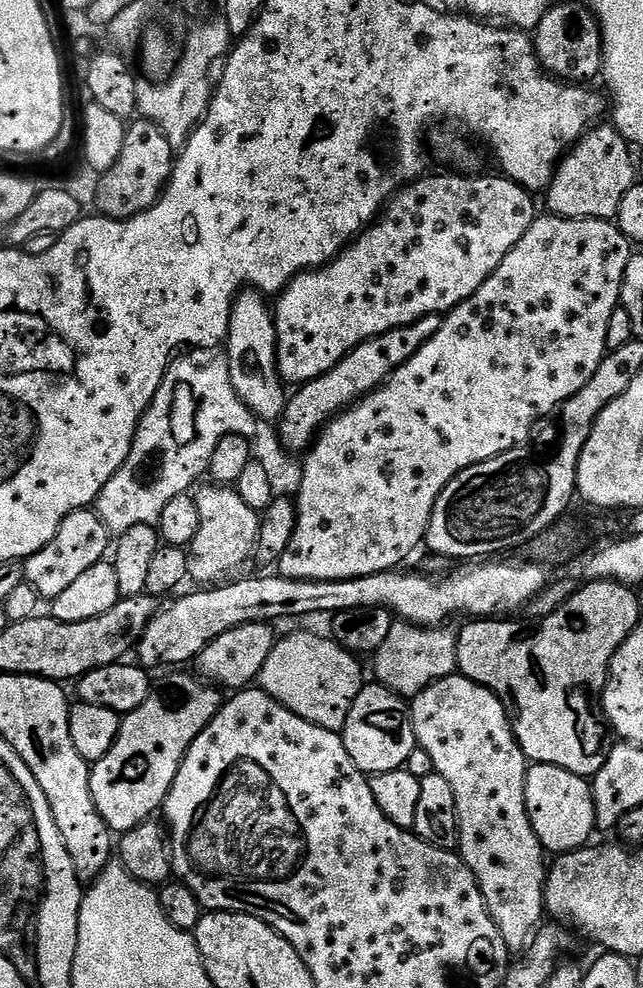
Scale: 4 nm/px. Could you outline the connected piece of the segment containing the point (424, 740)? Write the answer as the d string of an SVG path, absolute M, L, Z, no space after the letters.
M453 674L441 680L433 680L429 688L411 697L410 715L417 745L426 750L426 754L430 754L434 771L442 774L442 778L446 778L454 790L460 831L458 855L464 859L466 866L470 866L482 890L490 918L494 918L509 953L523 953L541 927L540 919L546 916L546 853L530 826L526 810L526 774L530 761L525 758L516 735L512 733L510 713L504 707L504 701L499 700L486 686Z

